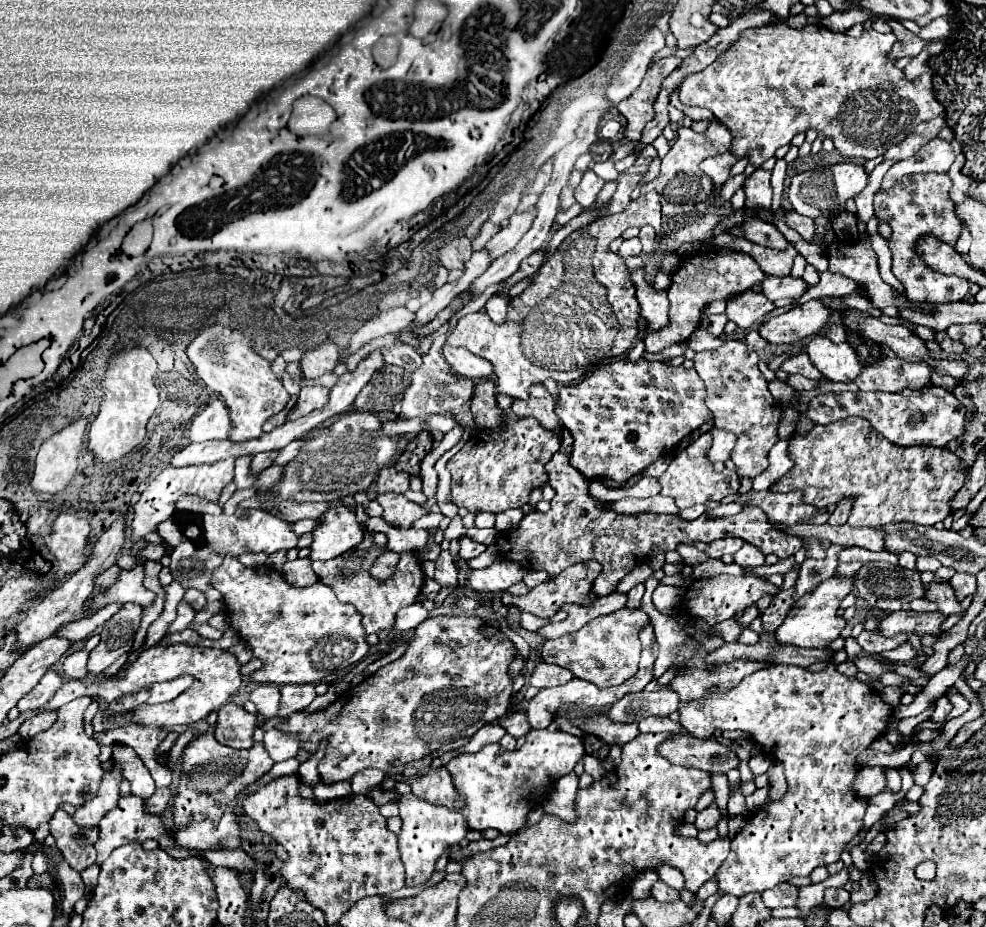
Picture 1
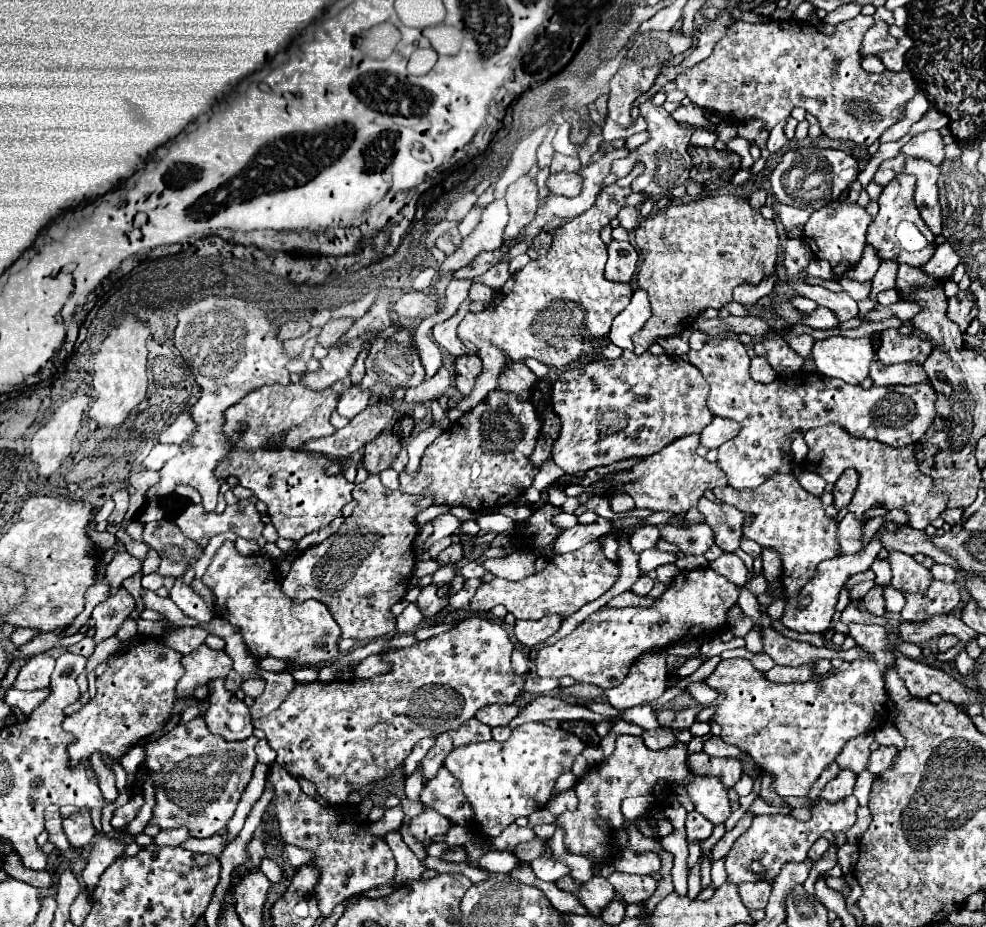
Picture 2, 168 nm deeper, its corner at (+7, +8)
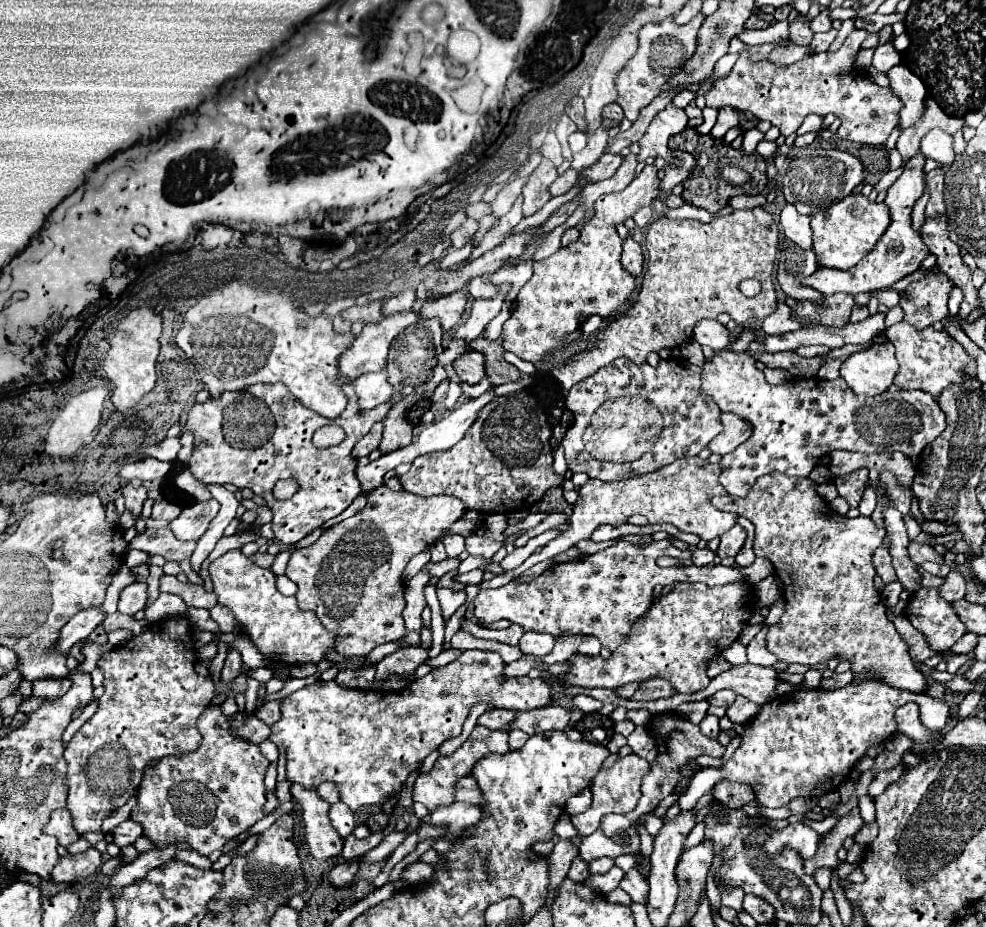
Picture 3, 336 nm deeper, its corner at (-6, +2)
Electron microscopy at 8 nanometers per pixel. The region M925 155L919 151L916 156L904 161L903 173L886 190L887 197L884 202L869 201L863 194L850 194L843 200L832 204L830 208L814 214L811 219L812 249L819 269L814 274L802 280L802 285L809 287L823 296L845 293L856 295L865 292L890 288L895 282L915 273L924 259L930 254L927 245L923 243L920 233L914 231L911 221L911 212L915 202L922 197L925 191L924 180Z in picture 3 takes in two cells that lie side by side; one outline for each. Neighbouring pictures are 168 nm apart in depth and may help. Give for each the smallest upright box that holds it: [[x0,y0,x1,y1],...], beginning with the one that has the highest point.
[[802,151,930,296],[811,194,891,270]]

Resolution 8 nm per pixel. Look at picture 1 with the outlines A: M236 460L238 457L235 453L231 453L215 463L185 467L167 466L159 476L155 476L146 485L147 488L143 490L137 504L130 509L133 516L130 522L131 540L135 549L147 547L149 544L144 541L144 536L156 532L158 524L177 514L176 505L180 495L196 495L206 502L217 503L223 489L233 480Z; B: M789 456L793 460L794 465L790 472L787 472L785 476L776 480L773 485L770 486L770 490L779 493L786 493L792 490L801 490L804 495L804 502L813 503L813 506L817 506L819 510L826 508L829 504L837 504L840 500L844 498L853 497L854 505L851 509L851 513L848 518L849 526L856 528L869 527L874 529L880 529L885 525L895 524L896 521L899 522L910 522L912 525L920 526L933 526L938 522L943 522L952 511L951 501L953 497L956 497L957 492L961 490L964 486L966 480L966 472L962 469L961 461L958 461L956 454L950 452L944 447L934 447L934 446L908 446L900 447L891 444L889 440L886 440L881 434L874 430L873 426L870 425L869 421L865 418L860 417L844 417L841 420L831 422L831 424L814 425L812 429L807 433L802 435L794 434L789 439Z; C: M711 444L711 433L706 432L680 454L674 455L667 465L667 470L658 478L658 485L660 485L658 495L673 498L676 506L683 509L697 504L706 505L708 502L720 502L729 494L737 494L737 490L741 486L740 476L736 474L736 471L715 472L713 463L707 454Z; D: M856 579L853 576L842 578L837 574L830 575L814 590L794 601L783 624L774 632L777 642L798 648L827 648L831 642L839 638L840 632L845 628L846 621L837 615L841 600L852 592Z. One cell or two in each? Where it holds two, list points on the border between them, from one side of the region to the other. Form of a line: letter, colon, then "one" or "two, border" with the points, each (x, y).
A: one
B: one
C: one
D: one

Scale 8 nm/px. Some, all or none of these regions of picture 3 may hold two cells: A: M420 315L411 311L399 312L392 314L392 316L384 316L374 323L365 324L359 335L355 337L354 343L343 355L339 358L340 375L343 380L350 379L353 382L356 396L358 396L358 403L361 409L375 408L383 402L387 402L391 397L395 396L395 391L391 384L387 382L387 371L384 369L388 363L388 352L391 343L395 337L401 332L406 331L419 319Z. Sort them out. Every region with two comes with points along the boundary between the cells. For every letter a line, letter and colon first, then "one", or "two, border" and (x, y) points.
A: two, border (383, 369), (365, 372), (353, 381)

